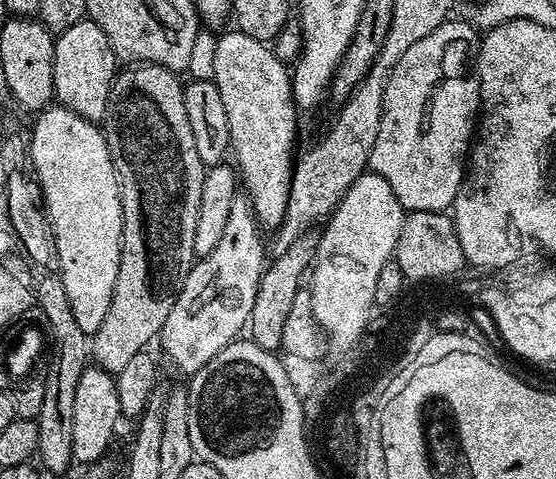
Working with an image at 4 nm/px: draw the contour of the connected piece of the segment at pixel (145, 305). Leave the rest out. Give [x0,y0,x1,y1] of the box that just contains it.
[91,63,207,376]

